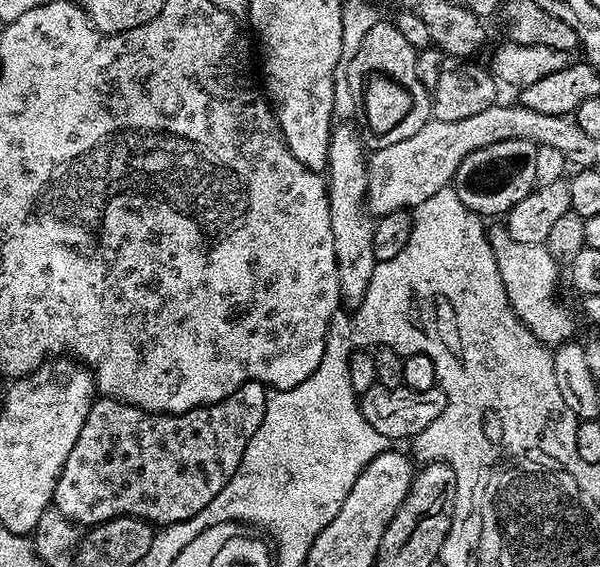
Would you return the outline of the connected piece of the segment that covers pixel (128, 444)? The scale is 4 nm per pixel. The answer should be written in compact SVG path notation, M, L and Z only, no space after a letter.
M251 382L239 385L239 389L223 401L178 415L159 415L119 399L98 398L87 413L75 449L71 449L55 485L52 506L75 525L106 523L108 519L118 519L121 515L146 519L154 525L187 521L203 510L227 481L231 481L235 469L239 469L247 441L251 441L255 429L263 425L268 400L269 391L265 384Z

